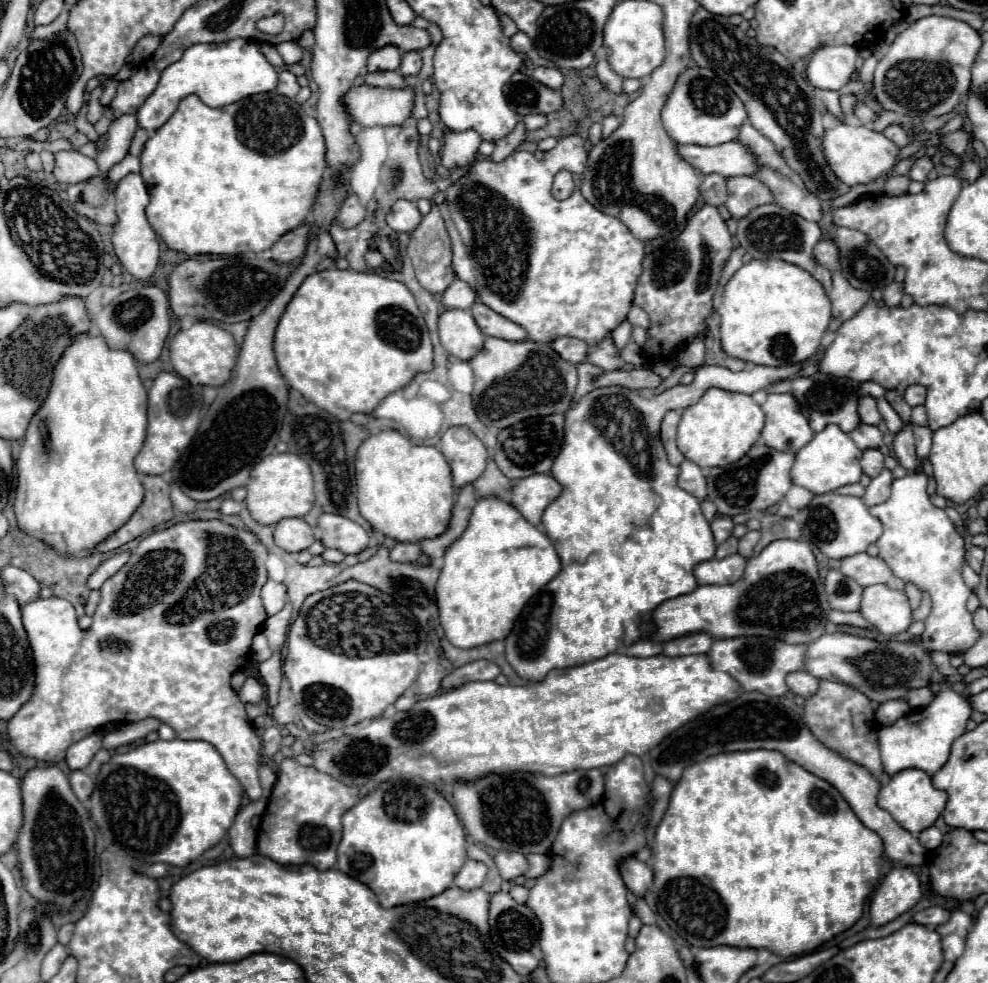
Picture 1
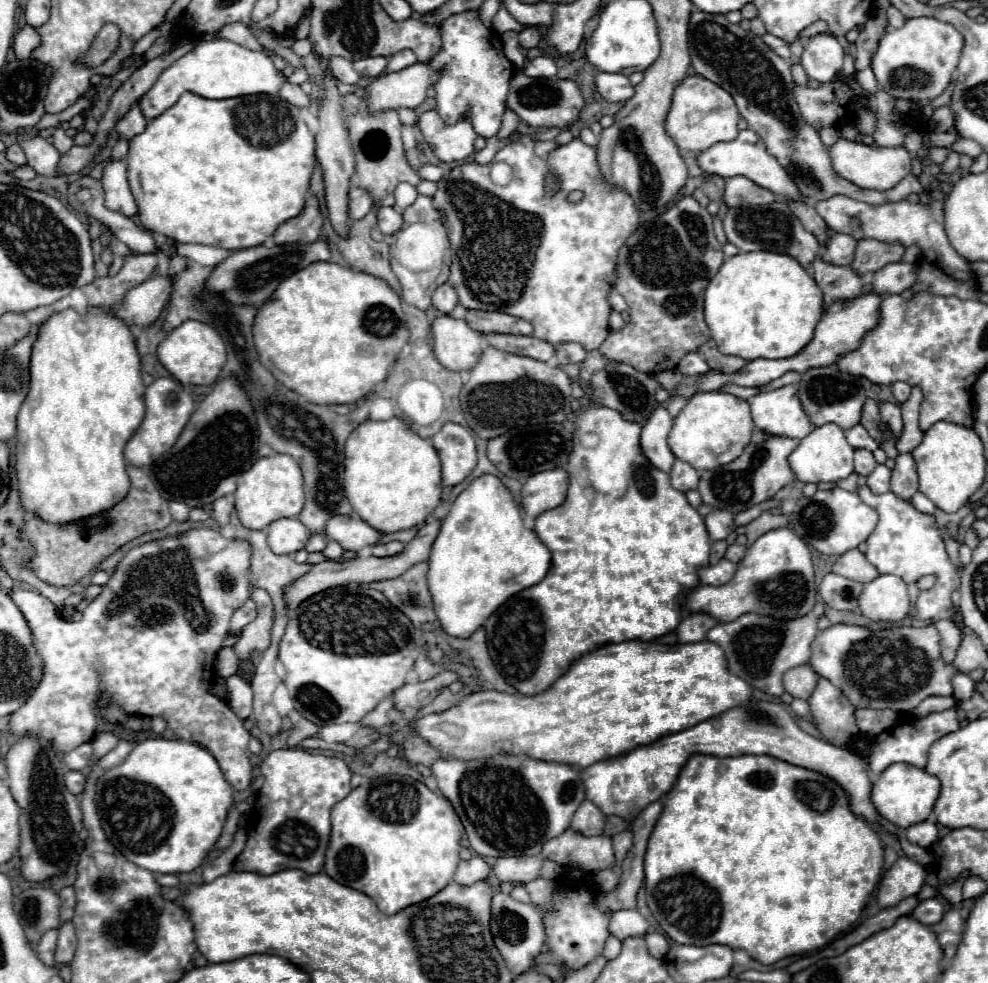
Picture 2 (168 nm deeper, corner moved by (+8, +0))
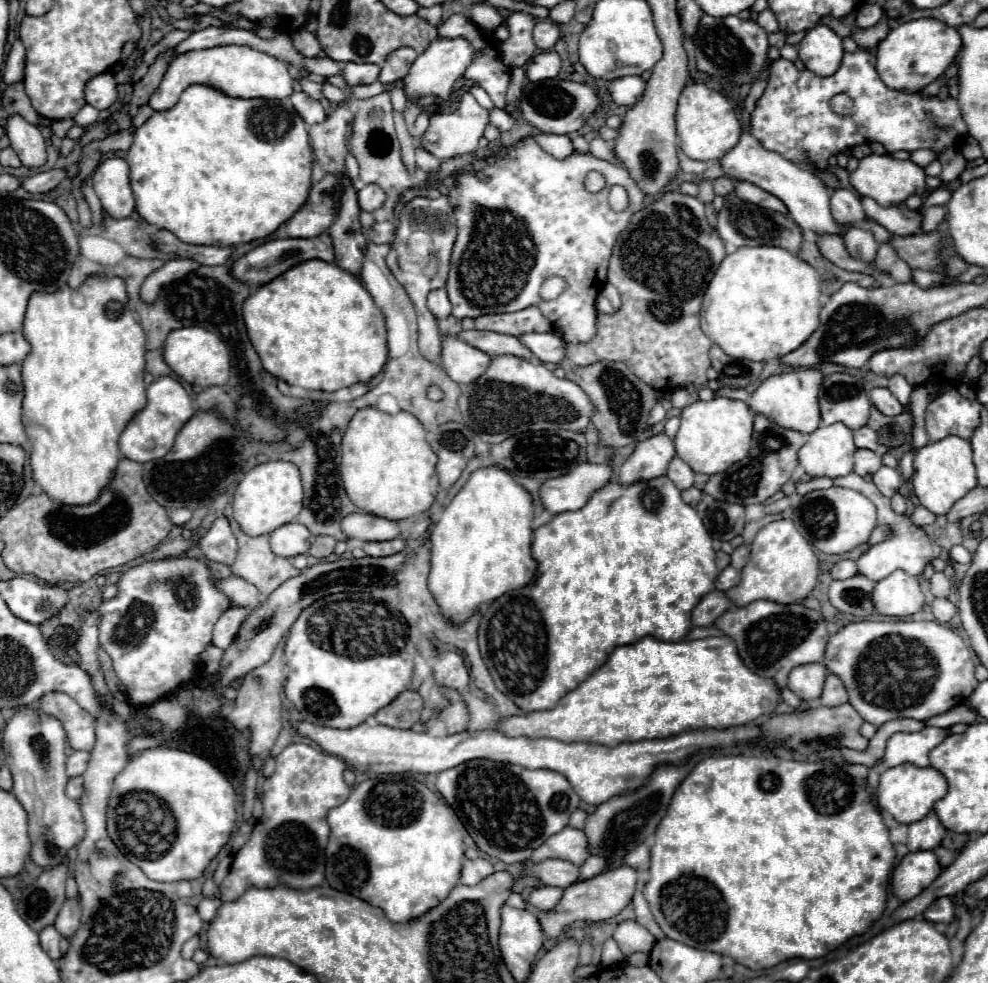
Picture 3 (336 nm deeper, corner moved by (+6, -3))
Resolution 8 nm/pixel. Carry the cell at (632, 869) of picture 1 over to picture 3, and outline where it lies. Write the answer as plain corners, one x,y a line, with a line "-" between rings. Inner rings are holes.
565,827
563,831
551,835
541,847
537,847
529,857
529,861
545,861
553,857
583,865
583,861
589,857
585,833
579,829

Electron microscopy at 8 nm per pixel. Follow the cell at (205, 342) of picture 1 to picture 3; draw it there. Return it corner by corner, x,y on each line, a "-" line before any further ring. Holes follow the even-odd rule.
183,327
183,329
171,331
163,347
163,357
165,357
165,363
191,385
201,385
201,387
225,385
229,379
231,363
229,363
227,345
217,335
213,335
203,327

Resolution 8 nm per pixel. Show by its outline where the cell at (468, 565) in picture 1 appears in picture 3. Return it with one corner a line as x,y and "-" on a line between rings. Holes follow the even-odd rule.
483,467
471,473
467,483
459,489
459,493
451,499
451,503
443,509
439,521
433,525
429,541
431,541
431,575
429,575
429,591
437,599
443,615
449,615
453,623
457,619
467,619
477,611
483,603
491,603
493,599
513,591
513,587
523,587
533,579
533,563
531,557
531,529
533,519
533,497
527,489
523,489
505,469
501,467

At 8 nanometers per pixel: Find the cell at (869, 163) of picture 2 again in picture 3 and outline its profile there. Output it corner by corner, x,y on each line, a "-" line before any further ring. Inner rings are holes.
871,153
871,155
867,155
859,161
859,167
851,173
851,185
859,195
875,199
881,207
899,205
911,195
923,197
925,191
927,191
925,171
919,165
915,165
911,161
891,159
889,155
875,155
875,153

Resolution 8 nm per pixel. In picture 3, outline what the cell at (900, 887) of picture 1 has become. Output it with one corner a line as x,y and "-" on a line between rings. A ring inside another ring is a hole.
933,851
907,853
893,871
893,893
901,901
909,901
927,889
939,877
941,869

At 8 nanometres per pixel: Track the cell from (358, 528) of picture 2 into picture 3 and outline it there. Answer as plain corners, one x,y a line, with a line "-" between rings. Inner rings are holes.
351,513
341,521
341,529
349,539
387,541
399,537
399,523
371,513

